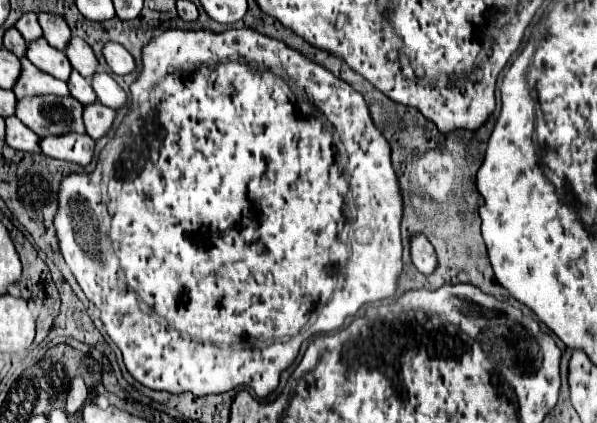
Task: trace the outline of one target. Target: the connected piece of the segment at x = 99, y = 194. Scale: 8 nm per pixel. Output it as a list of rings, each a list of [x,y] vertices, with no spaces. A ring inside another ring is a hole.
[[[242,27],[242,29],[230,29],[230,31],[222,31],[222,33],[214,33],[214,31],[208,31],[208,29],[198,29],[198,31],[192,31],[192,29],[166,29],[162,31],[160,35],[152,37],[152,41],[148,45],[142,47],[142,73],[138,75],[138,79],[130,85],[130,99],[132,99],[132,105],[130,105],[130,111],[126,115],[126,119],[122,121],[122,125],[114,131],[110,143],[102,149],[102,153],[98,155],[98,167],[96,167],[96,173],[100,173],[102,179],[94,179],[94,171],[92,173],[70,173],[66,175],[62,181],[60,181],[60,187],[58,187],[58,211],[54,215],[54,229],[56,229],[56,239],[58,239],[58,249],[68,265],[68,269],[72,271],[72,275],[76,277],[78,285],[82,287],[82,291],[86,293],[86,297],[96,305],[96,309],[100,311],[100,319],[104,323],[104,329],[108,333],[108,337],[118,345],[118,349],[122,351],[122,357],[124,357],[124,365],[128,369],[128,373],[138,381],[142,383],[144,387],[150,387],[154,391],[168,391],[168,393],[192,393],[194,397],[206,397],[206,395],[220,395],[220,393],[228,393],[232,389],[238,389],[238,387],[244,387],[244,389],[252,389],[256,397],[260,399],[266,399],[270,393],[274,393],[278,389],[278,383],[280,383],[280,375],[282,371],[286,371],[298,357],[298,351],[300,351],[300,345],[314,337],[316,333],[332,333],[336,329],[340,329],[344,325],[344,321],[348,317],[356,317],[356,313],[360,311],[360,307],[364,305],[370,305],[370,303],[376,303],[376,301],[384,301],[384,299],[392,299],[394,293],[396,293],[396,287],[398,287],[398,279],[402,275],[402,239],[400,239],[400,221],[402,221],[402,213],[404,213],[404,205],[400,203],[402,195],[400,195],[400,183],[398,183],[398,177],[394,173],[394,167],[392,167],[392,151],[390,151],[390,145],[388,141],[384,139],[382,131],[378,127],[374,127],[374,121],[370,117],[370,111],[368,111],[368,105],[364,101],[364,97],[354,91],[346,81],[342,81],[340,77],[336,77],[334,73],[330,73],[328,69],[324,69],[322,65],[318,65],[316,61],[304,57],[300,51],[294,51],[292,47],[286,47],[286,43],[278,41],[278,39],[270,39],[262,33],[258,33],[256,29],[250,29],[250,27]],[[276,67],[278,69],[284,69],[286,75],[292,79],[292,81],[286,81],[284,77],[280,77],[276,73]],[[294,89],[302,89],[304,95],[302,97],[296,97]],[[328,125],[334,125],[336,129],[336,137],[342,139],[342,143],[348,147],[348,165],[346,169],[342,171],[342,167],[338,165],[338,149],[334,147],[334,133],[330,131]],[[92,205],[102,205],[104,211],[106,211],[106,221],[102,217],[102,223],[106,227],[100,227],[100,215],[96,217],[96,225],[92,223]]]

